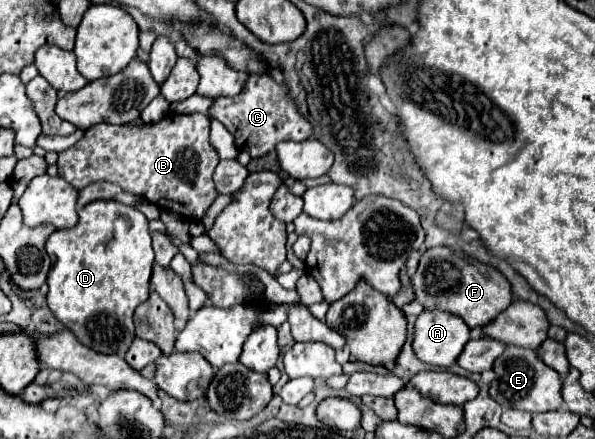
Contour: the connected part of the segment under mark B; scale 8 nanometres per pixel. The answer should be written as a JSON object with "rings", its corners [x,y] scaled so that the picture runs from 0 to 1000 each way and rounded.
{"rings":[[[286,257],[266,280],[249,280],[239,289],[182,285],[182,280],[165,280],[151,289],[134,326],[97,353],[97,399],[111,408],[128,435],[138,435],[148,417],[185,412],[192,421],[202,421],[215,440],[242,444],[252,462],[269,467],[289,485],[299,485],[313,499],[319,494],[323,503],[339,503],[339,494],[366,449],[366,435],[356,412],[356,394],[366,367],[370,358],[353,326],[353,271],[339,257],[319,257],[319,262]]]}

